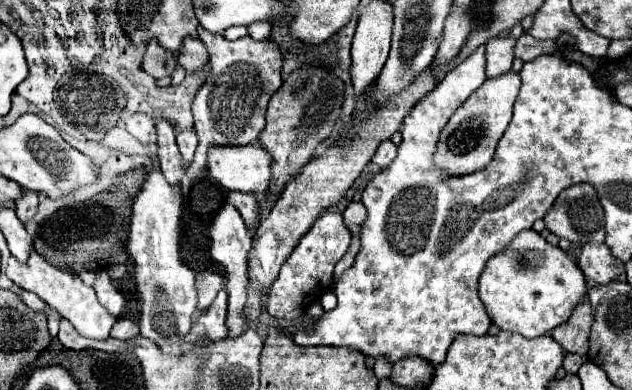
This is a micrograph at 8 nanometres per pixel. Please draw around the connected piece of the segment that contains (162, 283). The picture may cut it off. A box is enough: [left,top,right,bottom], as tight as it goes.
[128,157,196,353]

